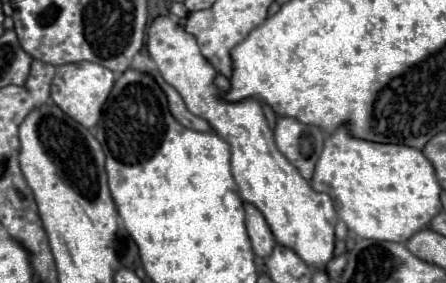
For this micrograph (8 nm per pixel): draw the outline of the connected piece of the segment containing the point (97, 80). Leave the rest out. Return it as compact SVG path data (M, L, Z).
M79 62L79 64L65 64L57 68L57 74L51 84L51 98L53 102L65 110L67 116L81 122L85 128L93 128L101 118L101 108L113 88L115 74L95 62Z

